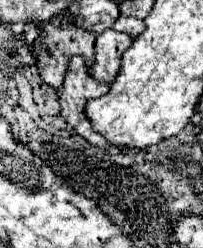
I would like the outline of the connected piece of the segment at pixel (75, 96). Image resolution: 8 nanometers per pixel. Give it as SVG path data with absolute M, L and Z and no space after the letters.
M71 57L71 69L67 71L67 81L63 89L59 89L61 115L81 137L85 137L91 145L99 149L111 149L111 143L103 135L95 133L91 121L87 121L85 105L91 99L103 97L107 91L109 87L105 83L95 81L87 73L87 69L83 69L83 61L79 61L79 57Z

